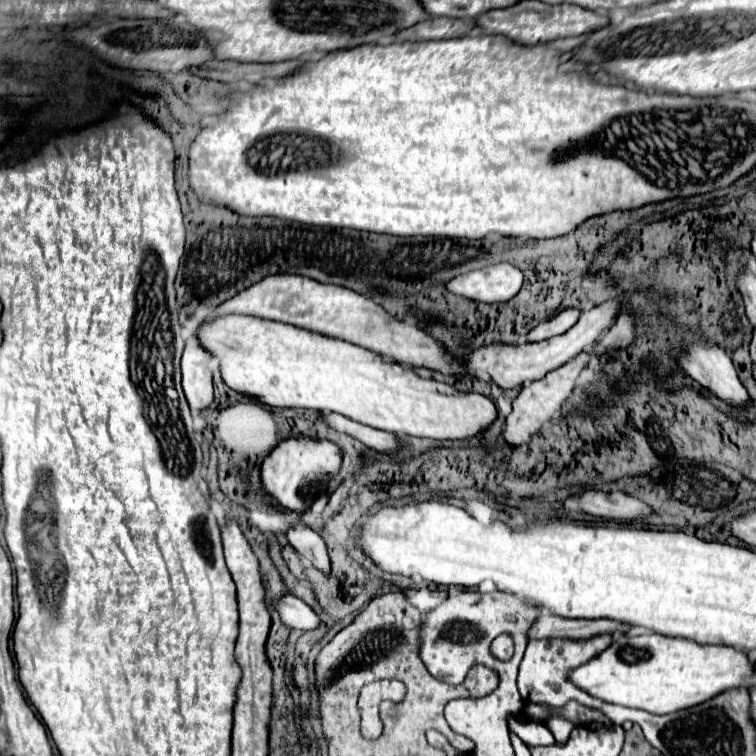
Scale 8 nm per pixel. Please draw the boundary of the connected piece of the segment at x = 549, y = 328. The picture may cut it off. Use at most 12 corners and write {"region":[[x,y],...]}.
{"region":[[565,309],[549,321],[533,327],[527,341],[561,335],[571,329],[577,319],[577,309]]}

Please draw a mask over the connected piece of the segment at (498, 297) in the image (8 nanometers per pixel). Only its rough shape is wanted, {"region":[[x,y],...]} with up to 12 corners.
{"region":[[499,263],[457,275],[445,289],[481,303],[519,293],[523,273]]}

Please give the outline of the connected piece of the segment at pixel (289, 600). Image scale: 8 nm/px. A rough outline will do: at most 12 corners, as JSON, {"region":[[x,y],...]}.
{"region":[[295,595],[277,603],[283,623],[311,631],[321,617]]}

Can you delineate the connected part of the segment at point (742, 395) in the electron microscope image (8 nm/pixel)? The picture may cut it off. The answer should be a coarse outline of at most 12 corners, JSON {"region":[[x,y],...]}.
{"region":[[691,345],[681,365],[727,405],[751,397],[729,355],[717,345]]}

